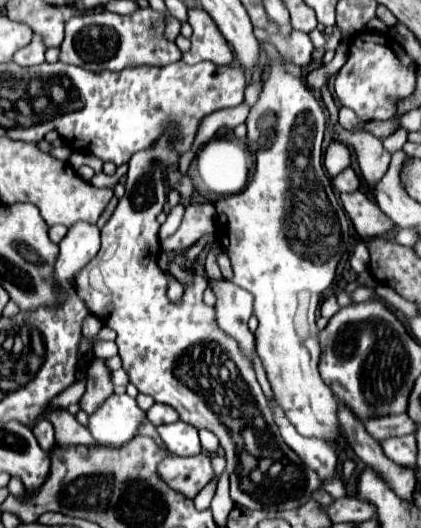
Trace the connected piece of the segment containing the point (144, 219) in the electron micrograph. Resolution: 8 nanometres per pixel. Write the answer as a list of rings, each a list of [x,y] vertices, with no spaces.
[[[162,136],[152,148],[130,158],[126,194],[102,228],[100,252],[76,274],[76,292],[90,314],[118,334],[118,354],[130,382],[142,394],[172,406],[184,422],[218,436],[226,452],[234,504],[272,512],[298,508],[320,488],[320,480],[292,448],[286,450],[252,364],[240,356],[236,340],[218,330],[214,308],[202,302],[208,280],[193,274],[192,286],[186,288],[182,304],[172,304],[164,294],[166,280],[158,268],[160,224],[156,216],[162,212],[168,194],[166,172],[180,160],[170,148],[170,138],[174,136]]]

